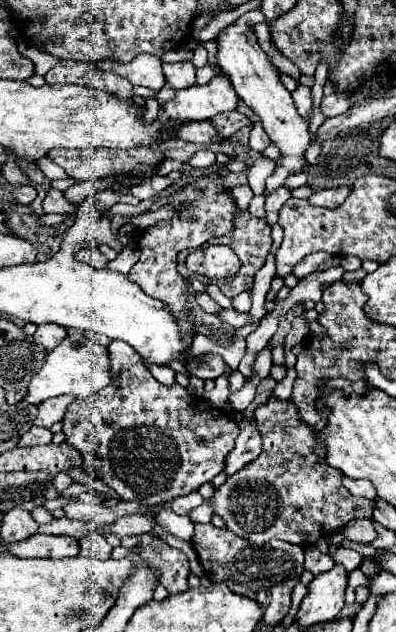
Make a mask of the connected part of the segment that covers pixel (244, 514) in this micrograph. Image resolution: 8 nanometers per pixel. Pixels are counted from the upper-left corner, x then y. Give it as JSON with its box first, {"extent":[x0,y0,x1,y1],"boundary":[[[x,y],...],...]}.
{"extent":[209,398,373,544],"boundary":[[[271,398],[265,406],[255,410],[255,420],[257,420],[257,430],[261,432],[263,440],[263,452],[257,460],[247,464],[243,470],[237,474],[229,476],[225,484],[221,484],[213,498],[209,500],[213,512],[225,520],[225,526],[255,544],[269,542],[273,538],[291,542],[291,544],[315,544],[319,538],[325,538],[333,532],[339,532],[343,526],[347,526],[355,518],[369,518],[373,502],[367,498],[357,498],[353,496],[343,484],[343,472],[337,468],[331,468],[325,464],[325,448],[321,448],[321,442],[313,438],[313,430],[307,428],[305,422],[297,420],[297,408],[287,400],[279,402]]]}

